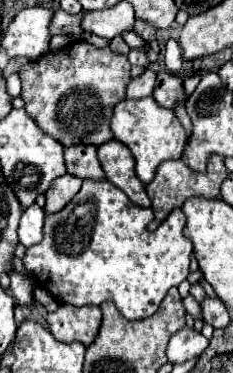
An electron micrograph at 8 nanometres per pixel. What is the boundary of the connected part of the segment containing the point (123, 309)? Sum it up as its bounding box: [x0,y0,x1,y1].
[22,179,192,321]

